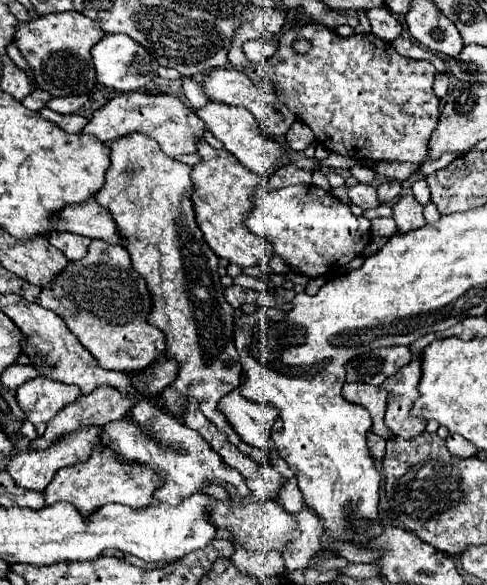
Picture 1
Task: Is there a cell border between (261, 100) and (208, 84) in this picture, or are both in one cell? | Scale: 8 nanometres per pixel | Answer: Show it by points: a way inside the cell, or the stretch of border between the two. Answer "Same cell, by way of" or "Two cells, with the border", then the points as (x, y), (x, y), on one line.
Same cell, by way of (260, 97)

